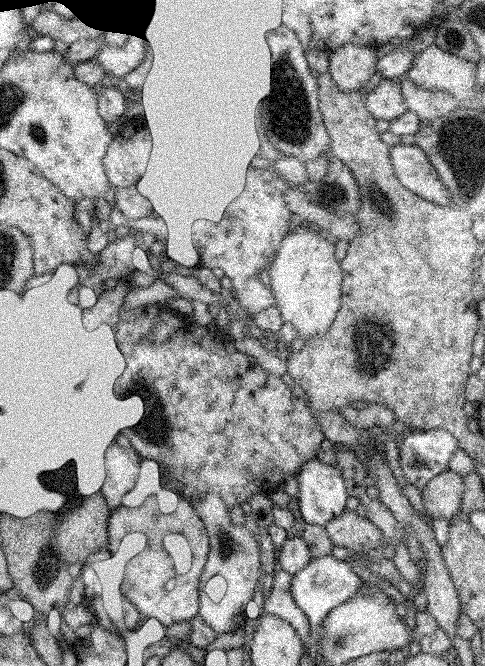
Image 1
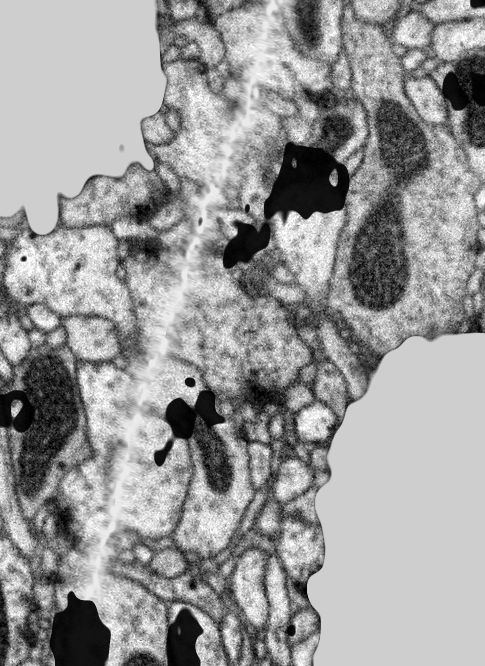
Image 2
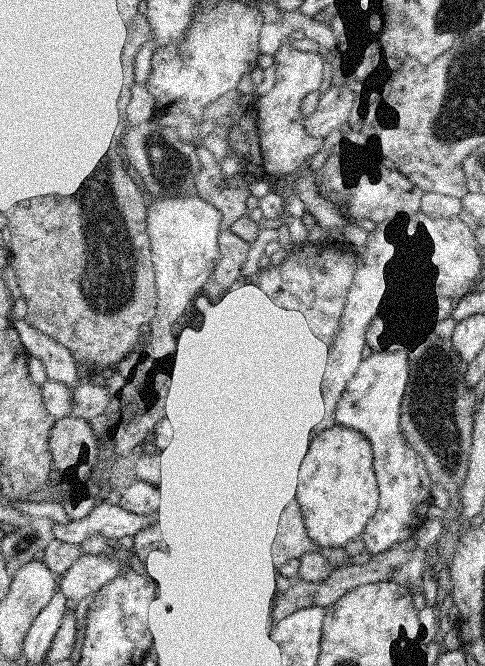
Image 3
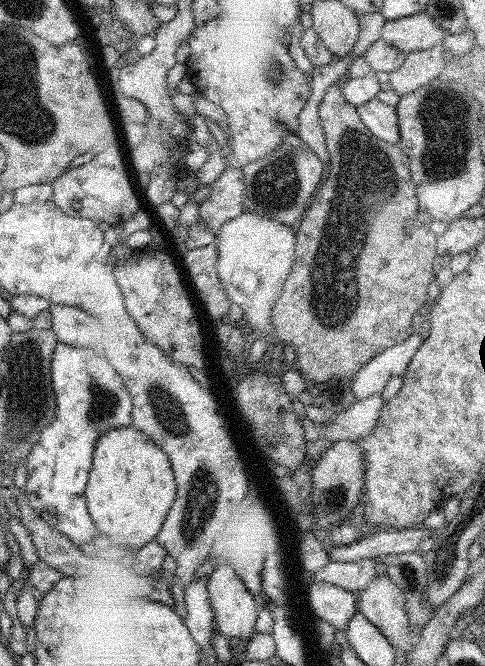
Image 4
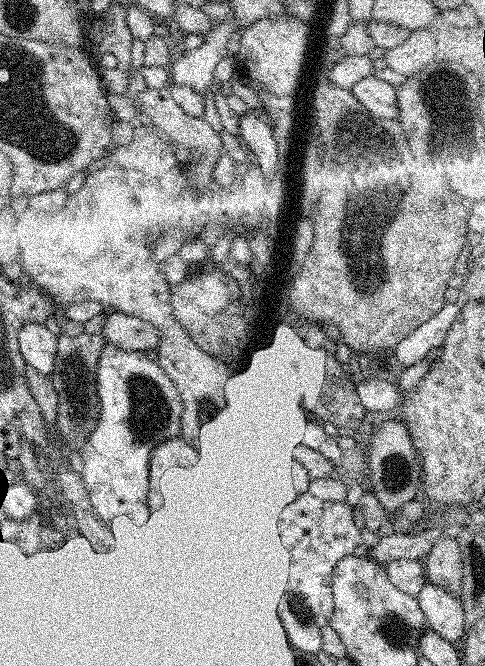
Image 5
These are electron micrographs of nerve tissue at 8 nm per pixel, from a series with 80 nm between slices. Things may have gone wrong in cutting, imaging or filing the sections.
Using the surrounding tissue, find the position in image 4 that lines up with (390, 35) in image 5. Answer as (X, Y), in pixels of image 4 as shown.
(390, 57)

